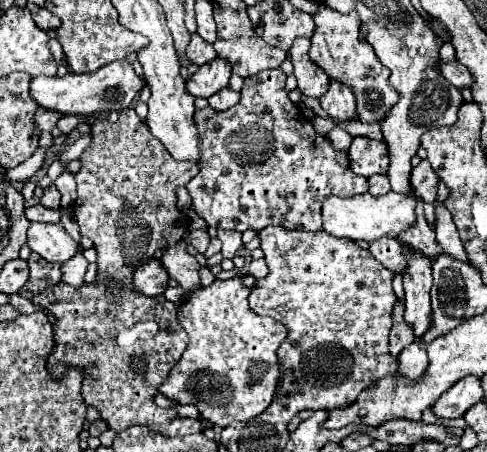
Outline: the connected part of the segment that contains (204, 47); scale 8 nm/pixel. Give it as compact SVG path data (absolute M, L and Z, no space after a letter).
M192 35L192 41L186 47L186 57L192 65L204 65L204 63L210 63L212 59L216 59L216 51L210 43L200 39L198 35Z

